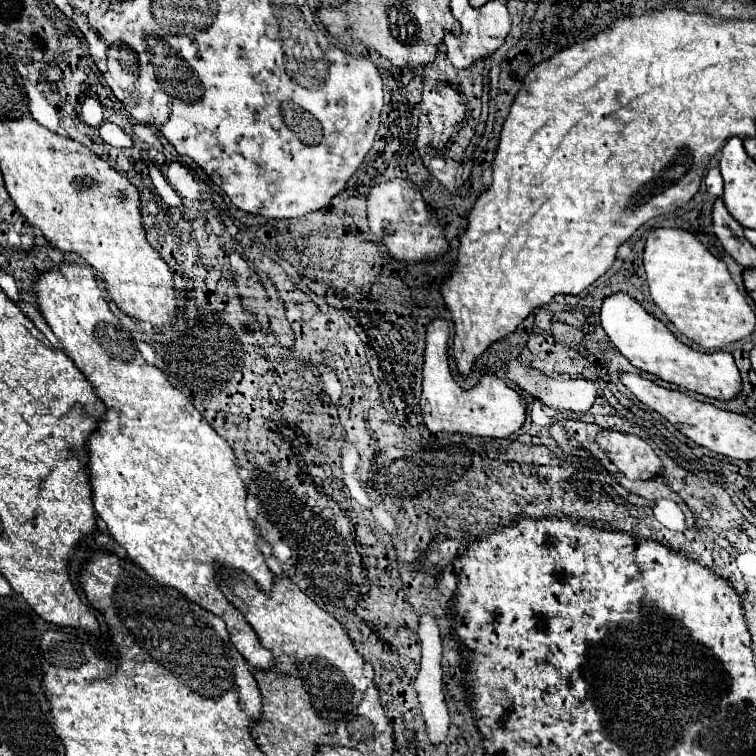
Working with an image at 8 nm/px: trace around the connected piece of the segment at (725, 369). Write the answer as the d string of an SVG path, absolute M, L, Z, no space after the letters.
M615 293L611 297L605 297L601 307L601 325L609 335L611 343L637 369L643 369L663 381L675 383L683 389L697 391L713 399L733 399L741 391L741 377L731 353L701 353L691 349L689 345L681 343L663 321L649 315L643 305L627 293Z

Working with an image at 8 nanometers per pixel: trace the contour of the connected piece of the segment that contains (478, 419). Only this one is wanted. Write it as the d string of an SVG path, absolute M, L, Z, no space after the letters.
M437 317L425 331L425 367L423 367L423 395L421 413L431 433L467 433L479 437L509 437L525 421L525 401L497 375L483 375L473 389L461 389L451 377L447 363L449 325Z

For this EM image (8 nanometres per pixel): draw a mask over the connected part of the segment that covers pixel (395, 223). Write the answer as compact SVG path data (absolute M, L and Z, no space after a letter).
M391 179L379 183L367 195L367 221L369 231L387 247L387 253L405 263L435 261L449 253L449 241L445 239L445 227L437 213L423 201L419 187L409 179Z

